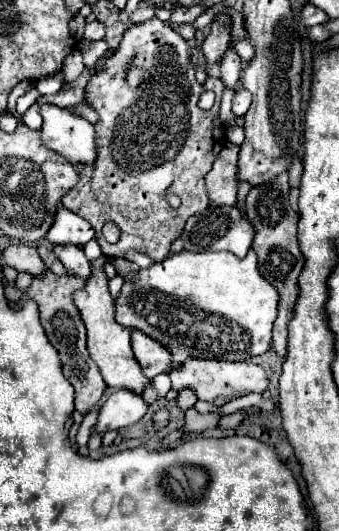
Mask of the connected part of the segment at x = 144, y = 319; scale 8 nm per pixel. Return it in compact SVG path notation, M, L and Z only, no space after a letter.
M250 250L242 260L230 252L170 252L150 268L138 270L136 278L124 282L116 298L116 322L132 330L136 328L164 344L172 354L174 368L182 368L188 358L240 362L248 360L248 356L264 354L272 344L272 324L276 314L278 292L270 282L262 280L254 250Z

